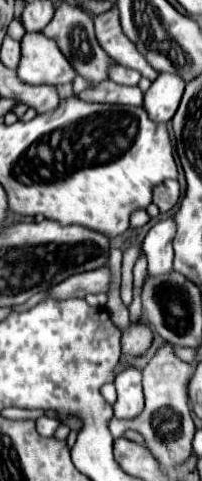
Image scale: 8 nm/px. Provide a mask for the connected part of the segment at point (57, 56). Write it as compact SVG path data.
M24 34L22 38L22 60L18 76L26 84L50 84L60 86L74 80L76 72L64 58L56 42L44 38L44 34Z

